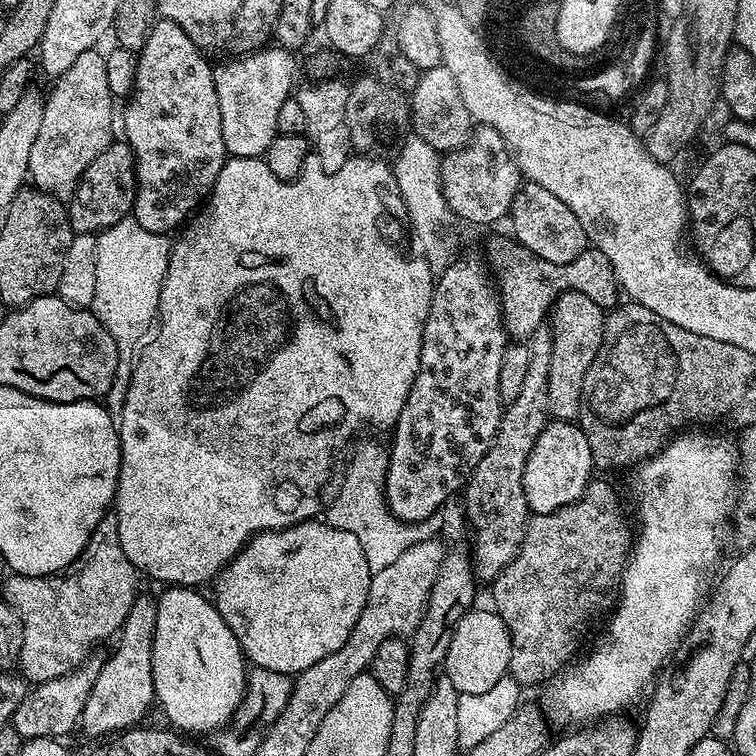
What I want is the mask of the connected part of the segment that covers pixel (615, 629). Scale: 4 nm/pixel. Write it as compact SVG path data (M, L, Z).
M684 432L665 443L655 456L649 456L635 465L631 473L632 496L636 499L636 520L640 523L640 532L638 528L628 554L628 565L620 577L620 605L604 637L597 642L596 649L580 661L577 659L561 668L547 681L548 693L544 696L542 708L553 725L572 723L572 726L584 726L623 713L623 708L632 708L640 699L645 699L650 685L676 655L676 649L692 629L702 607L706 596L704 583L708 580L704 572L710 571L719 562L720 547L724 539L730 536L741 463L739 447L733 441L731 444L726 437L707 436L704 432Z

